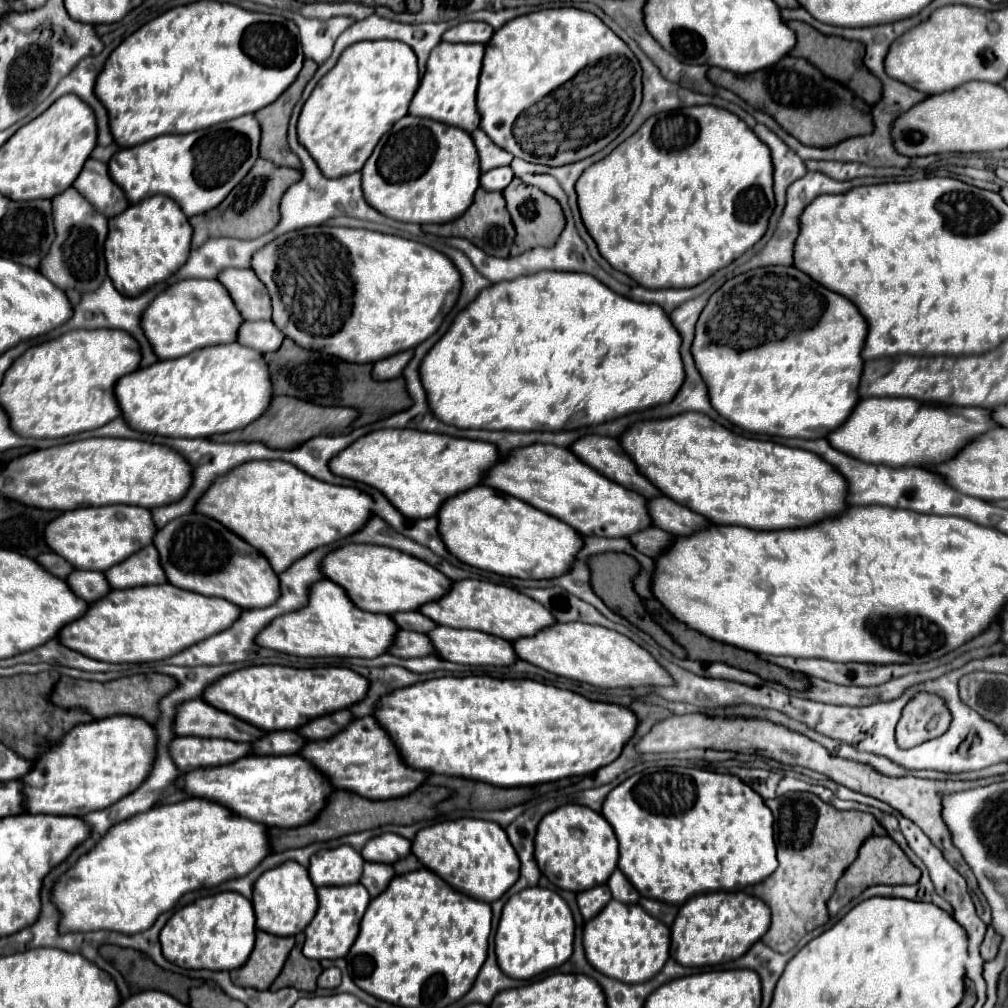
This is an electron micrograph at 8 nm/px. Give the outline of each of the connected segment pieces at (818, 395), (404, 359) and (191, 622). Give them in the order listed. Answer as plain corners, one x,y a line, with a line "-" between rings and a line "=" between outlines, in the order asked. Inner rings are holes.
761,267
761,269
751,269
743,275
737,275
729,281
725,281
707,301
705,309
699,315
699,321
695,325
695,339
691,345
691,353
695,359
695,367
701,373
707,391
709,391
709,401
713,409
731,421
733,425
751,431
751,433
763,433
763,435
777,435
777,437
801,437
801,439
819,439
827,437
833,429
837,429
853,411
855,403
859,401
857,397
857,387
863,371
863,359
861,359
861,349
867,337
867,323
861,317
861,313
847,301
843,295
833,293
819,283
815,283
811,277
801,273
797,267
=
407,351
407,353
395,353
395,357
387,357
383,361
377,361
373,365
373,371
371,371
371,377
375,381
389,381
389,379
395,379
401,375
401,371
405,369
405,365
409,363
413,351
=
169,583
113,591
107,593
103,601
89,605
87,617
67,625
57,639
77,653
107,663
151,663
167,659
189,645
227,629
241,613
239,607
225,599
203,597

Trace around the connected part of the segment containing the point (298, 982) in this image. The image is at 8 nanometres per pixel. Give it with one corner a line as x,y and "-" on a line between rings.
297,939
297,945
289,953
289,959
287,959
283,971
271,985
271,991
283,989
283,987
295,987
299,991
315,991
317,977
321,975
321,965
319,965
319,961
311,961
311,959
303,957
301,947
303,947
301,939

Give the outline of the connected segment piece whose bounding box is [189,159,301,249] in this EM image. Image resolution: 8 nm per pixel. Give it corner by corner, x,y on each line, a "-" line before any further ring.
257,159
247,177
211,211
191,217
193,239
191,247
203,245
203,241
211,237
235,237
235,239
255,239
267,231
271,231
279,221
279,201
287,187
299,181
301,173
291,167
277,167
271,161

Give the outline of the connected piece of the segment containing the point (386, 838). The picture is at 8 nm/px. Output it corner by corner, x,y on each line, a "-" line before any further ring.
383,833
379,837
373,837
361,851
365,861
375,863
395,863
411,853
411,841
395,835
395,833

